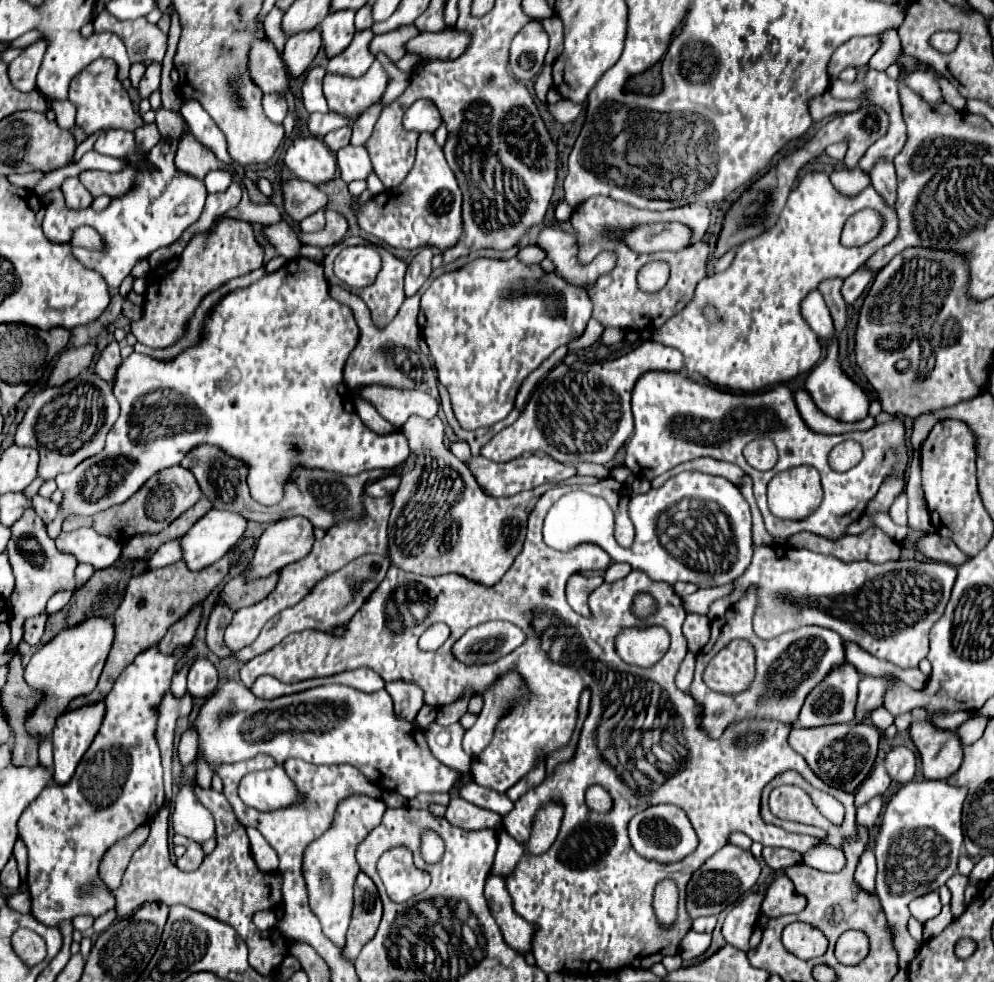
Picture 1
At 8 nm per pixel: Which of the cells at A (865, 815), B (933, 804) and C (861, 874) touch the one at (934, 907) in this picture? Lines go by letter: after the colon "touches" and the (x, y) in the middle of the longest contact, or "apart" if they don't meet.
A: apart
B: touches (917, 897)
C: apart

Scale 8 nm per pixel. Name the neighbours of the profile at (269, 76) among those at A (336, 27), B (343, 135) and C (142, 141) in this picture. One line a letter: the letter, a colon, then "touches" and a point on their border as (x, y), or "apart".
A: apart
B: apart
C: apart

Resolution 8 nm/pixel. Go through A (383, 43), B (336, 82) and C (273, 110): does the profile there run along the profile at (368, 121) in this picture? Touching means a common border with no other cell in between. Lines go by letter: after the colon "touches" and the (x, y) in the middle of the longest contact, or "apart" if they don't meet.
A: apart
B: touches (365, 110)
C: apart

